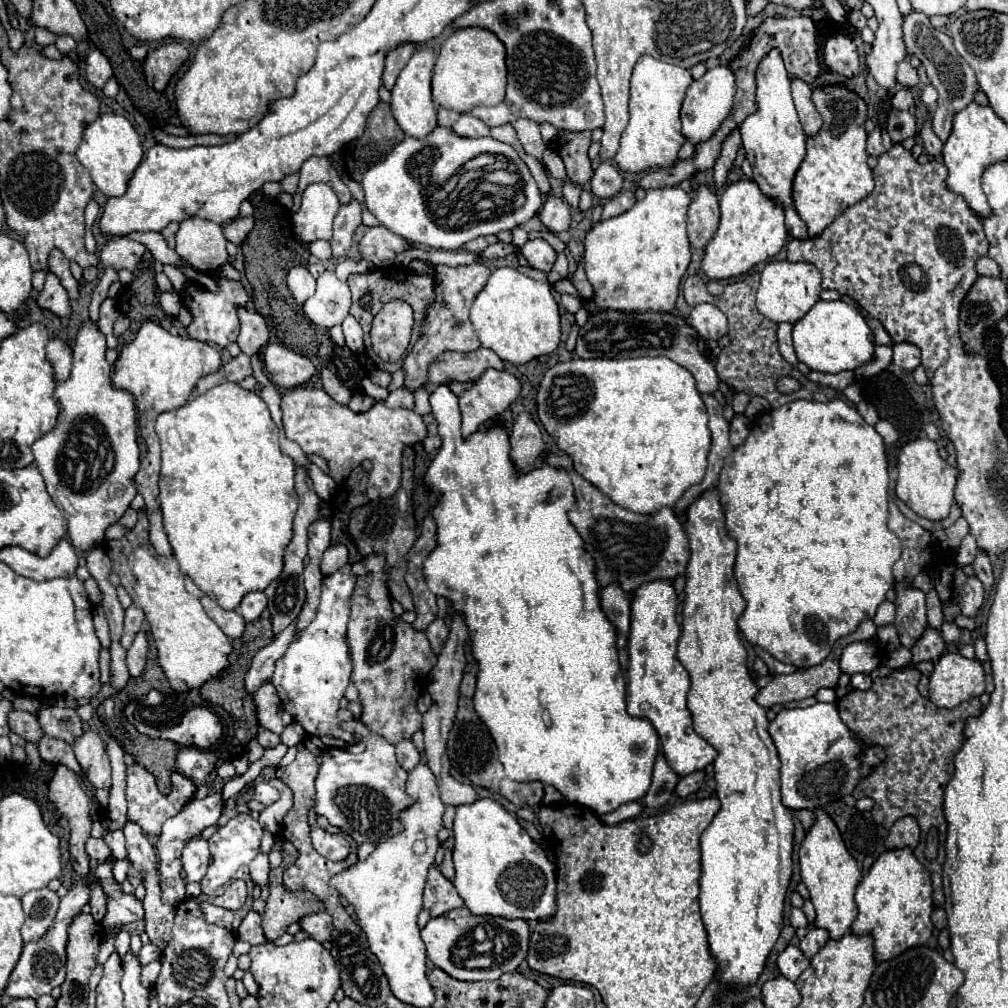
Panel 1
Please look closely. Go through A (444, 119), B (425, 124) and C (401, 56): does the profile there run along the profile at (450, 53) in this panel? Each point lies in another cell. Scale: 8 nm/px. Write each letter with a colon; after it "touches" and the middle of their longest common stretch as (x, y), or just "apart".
A: touches (451, 109)
B: touches (431, 83)
C: apart

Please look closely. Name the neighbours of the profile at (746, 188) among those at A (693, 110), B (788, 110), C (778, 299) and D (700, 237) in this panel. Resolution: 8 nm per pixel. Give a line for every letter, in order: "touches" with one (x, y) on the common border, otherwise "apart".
A: apart
B: touches (776, 203)
C: touches (768, 260)
D: touches (718, 222)

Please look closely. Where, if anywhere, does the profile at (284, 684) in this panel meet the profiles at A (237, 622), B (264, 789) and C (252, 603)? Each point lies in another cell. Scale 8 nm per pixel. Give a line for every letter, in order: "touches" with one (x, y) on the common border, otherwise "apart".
A: apart
B: apart
C: apart

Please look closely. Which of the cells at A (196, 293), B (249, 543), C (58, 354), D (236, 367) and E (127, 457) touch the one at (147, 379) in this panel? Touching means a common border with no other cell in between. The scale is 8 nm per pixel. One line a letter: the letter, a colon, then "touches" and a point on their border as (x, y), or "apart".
A: touches (203, 341)
B: touches (160, 469)
C: apart
D: touches (204, 376)
E: touches (132, 397)

